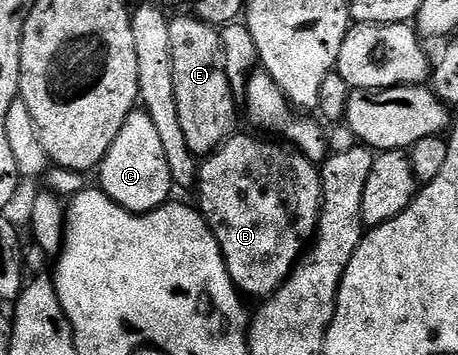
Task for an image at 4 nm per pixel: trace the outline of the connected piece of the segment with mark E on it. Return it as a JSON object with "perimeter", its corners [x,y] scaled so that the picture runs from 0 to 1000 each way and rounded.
{"perimeter":[[[426,45],[413,51],[371,48],[369,76],[373,79],[373,214],[382,214],[382,293],[391,293],[391,349],[400,361],[400,383],[408,392],[408,417],[417,417],[417,428],[432,439],[454,439],[465,425],[491,403],[491,392],[511,375],[509,352],[517,344],[517,293],[522,304],[520,279],[513,273],[507,242],[498,231],[496,203],[491,200],[489,141],[483,121],[483,87],[472,73],[454,73],[443,68]]]}

